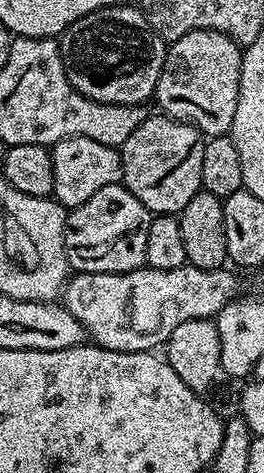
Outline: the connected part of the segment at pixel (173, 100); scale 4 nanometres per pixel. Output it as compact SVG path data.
M198 29L189 31L189 35L181 35L181 39L167 45L167 58L161 71L161 79L157 79L154 100L164 114L174 121L184 121L199 130L208 138L222 137L230 134L233 114L237 111L237 95L241 83L241 63L243 49L229 35L221 31Z

